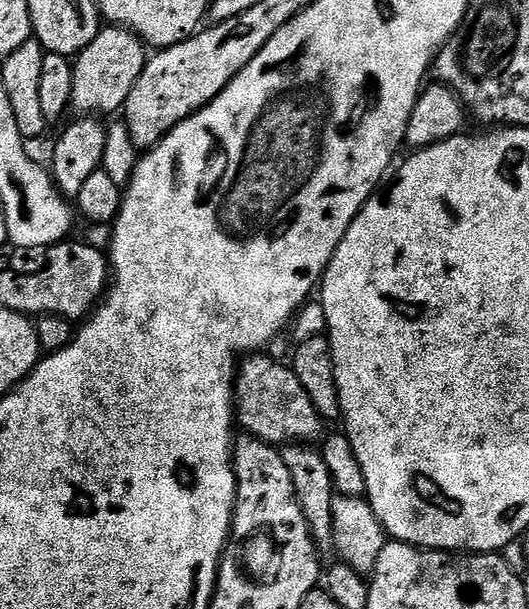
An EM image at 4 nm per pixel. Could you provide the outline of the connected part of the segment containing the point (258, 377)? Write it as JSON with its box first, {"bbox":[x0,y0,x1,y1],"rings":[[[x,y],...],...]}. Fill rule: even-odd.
{"bbox":[235,352,323,448],"rings":[[[254,352],[240,363],[235,374],[235,418],[238,423],[246,426],[248,433],[268,442],[278,448],[286,444],[317,444],[322,441],[321,425],[323,419],[321,413],[311,404],[311,396],[307,396],[307,391],[303,389],[303,384],[299,384],[299,376],[294,372],[292,365],[276,362],[273,358],[268,358],[268,353]]]}

